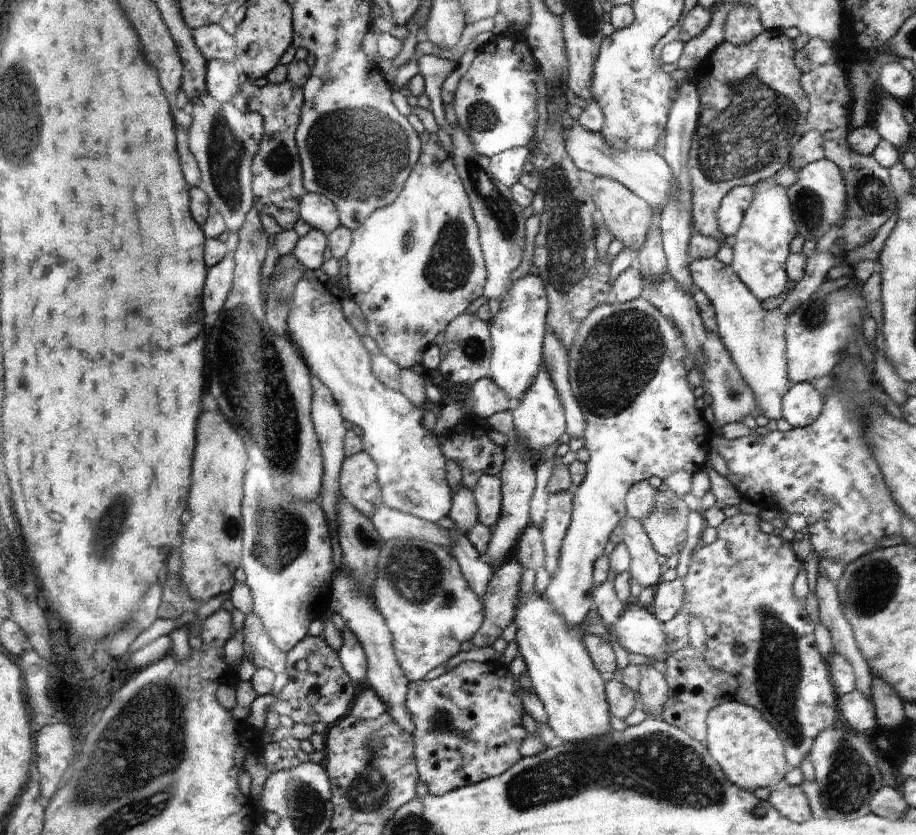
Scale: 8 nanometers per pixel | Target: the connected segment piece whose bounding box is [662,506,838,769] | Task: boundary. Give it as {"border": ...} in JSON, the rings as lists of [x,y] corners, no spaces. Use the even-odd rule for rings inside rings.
{"border":[[[749,507],[748,511],[738,511],[732,514],[732,516],[727,517],[722,524],[717,527],[718,538],[714,540],[713,544],[702,546],[698,552],[694,553],[692,556],[692,561],[688,574],[685,577],[684,587],[685,594],[683,600],[685,601],[685,606],[682,610],[676,614],[676,616],[665,623],[662,624],[662,630],[665,634],[666,650],[665,653],[670,655],[686,648],[689,644],[689,631],[688,623],[690,618],[695,617],[700,619],[703,623],[706,640],[706,650],[705,650],[705,662],[712,666],[712,668],[720,670],[724,673],[729,673],[732,677],[736,677],[738,682],[740,682],[740,690],[737,692],[737,702],[743,703],[744,705],[752,706],[752,708],[757,709],[758,712],[762,714],[762,717],[777,730],[780,734],[780,738],[785,746],[785,760],[788,762],[791,769],[799,769],[804,758],[809,757],[809,753],[816,739],[816,736],[821,735],[828,726],[834,726],[836,720],[838,720],[838,710],[836,710],[836,698],[834,698],[834,688],[833,684],[830,684],[831,676],[828,676],[828,670],[826,670],[826,662],[824,658],[818,652],[818,648],[814,646],[814,623],[810,621],[810,615],[807,614],[804,603],[801,603],[796,599],[794,595],[793,585],[798,575],[798,572],[804,567],[796,556],[793,550],[793,541],[787,541],[782,538],[778,533],[765,534],[761,532],[759,528],[760,519],[756,511]]]}

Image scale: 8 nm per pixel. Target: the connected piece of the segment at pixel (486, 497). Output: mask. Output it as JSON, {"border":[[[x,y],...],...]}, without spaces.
{"border":[[[490,474],[483,475],[473,489],[477,505],[478,521],[486,527],[494,528],[501,519],[500,515],[500,480]]]}

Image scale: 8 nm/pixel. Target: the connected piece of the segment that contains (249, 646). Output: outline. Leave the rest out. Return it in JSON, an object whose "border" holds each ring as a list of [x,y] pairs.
{"border":[[[253,612],[246,617],[242,630],[244,634],[244,656],[256,669],[268,669],[274,674],[285,672],[287,654],[281,652],[270,640]]]}

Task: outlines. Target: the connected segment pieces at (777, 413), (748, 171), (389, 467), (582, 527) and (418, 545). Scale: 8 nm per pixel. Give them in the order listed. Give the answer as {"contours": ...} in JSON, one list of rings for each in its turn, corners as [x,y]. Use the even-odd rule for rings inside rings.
{"contours":[[[[812,250],[807,257],[805,276],[802,281],[799,281],[794,286],[794,290],[786,296],[786,302],[782,304],[782,308],[770,311],[762,308],[762,302],[748,291],[731,266],[723,264],[718,258],[697,259],[689,264],[693,285],[706,294],[715,309],[718,334],[725,348],[729,350],[730,357],[741,370],[745,382],[756,393],[758,414],[766,416],[769,420],[778,421],[781,418],[781,405],[792,387],[788,376],[785,337],[789,315],[824,283],[827,273],[834,267],[834,260],[834,256],[828,251]]],[[[764,30],[754,41],[744,45],[732,45],[727,41],[722,42],[706,60],[702,60],[702,64],[697,66],[694,81],[696,81],[700,89],[702,112],[699,117],[697,130],[693,135],[688,158],[688,169],[691,179],[693,229],[695,233],[716,238],[723,245],[724,243],[722,241],[726,236],[720,232],[717,211],[724,197],[729,195],[735,187],[741,185],[754,187],[756,183],[761,183],[764,180],[772,180],[778,171],[788,167],[788,164],[790,164],[792,151],[798,143],[798,140],[801,140],[803,135],[811,132],[809,128],[810,100],[802,91],[801,85],[799,84],[802,73],[800,73],[800,70],[798,70],[794,63],[798,52],[794,45],[794,39],[791,39],[787,30]]],[[[306,270],[302,274],[301,280],[296,282],[289,300],[287,328],[290,330],[290,336],[294,336],[294,344],[298,344],[302,348],[302,356],[306,356],[310,368],[314,368],[313,376],[324,386],[328,386],[328,390],[332,392],[343,420],[351,422],[362,430],[363,451],[378,464],[378,481],[384,505],[390,509],[419,517],[424,521],[438,523],[448,514],[450,498],[452,498],[452,490],[446,482],[445,456],[440,452],[441,448],[438,448],[438,442],[432,436],[432,430],[431,432],[424,430],[422,410],[413,406],[400,391],[385,388],[377,380],[377,376],[372,370],[373,357],[362,346],[362,338],[358,336],[358,332],[348,324],[348,320],[342,314],[342,300],[348,296],[350,294],[344,288],[340,288],[340,284],[336,280],[328,278],[322,270],[316,270],[316,272]]],[[[644,296],[624,303],[612,302],[610,305],[602,304],[597,306],[589,313],[589,316],[581,324],[578,330],[578,336],[569,348],[569,382],[576,398],[579,403],[579,408],[583,413],[586,427],[583,433],[583,438],[586,441],[585,448],[590,453],[590,460],[585,463],[585,476],[583,482],[574,489],[573,494],[573,510],[571,513],[571,522],[566,532],[564,541],[560,546],[559,564],[557,570],[551,575],[550,583],[545,589],[542,596],[562,617],[573,626],[574,629],[582,630],[582,624],[585,622],[586,614],[594,608],[593,605],[593,590],[596,588],[593,582],[593,567],[595,561],[602,557],[604,554],[604,546],[610,538],[610,532],[622,522],[626,516],[627,505],[625,504],[626,494],[630,488],[643,480],[648,481],[648,478],[656,476],[662,480],[666,479],[670,474],[675,471],[684,470],[690,474],[694,474],[694,470],[698,466],[704,464],[708,450],[710,450],[710,434],[708,434],[708,426],[704,424],[704,420],[700,418],[700,412],[696,408],[696,396],[692,392],[692,386],[688,383],[687,374],[688,370],[684,368],[682,360],[686,358],[686,349],[688,345],[685,344],[685,338],[681,336],[681,330],[676,325],[672,324],[668,318],[662,316],[660,310],[652,304]]],[[[391,539],[385,542],[384,547],[382,548],[380,559],[377,567],[377,578],[376,582],[374,582],[374,590],[373,590],[373,600],[375,604],[375,608],[378,610],[378,613],[384,618],[384,623],[392,636],[392,649],[398,662],[400,668],[404,674],[406,674],[406,678],[408,681],[420,681],[420,678],[424,678],[430,670],[434,670],[440,665],[444,664],[460,652],[460,646],[462,646],[462,642],[472,641],[474,636],[477,635],[478,628],[482,626],[482,602],[478,600],[478,596],[473,592],[470,585],[465,580],[463,574],[460,574],[460,568],[458,568],[458,562],[456,562],[457,558],[452,558],[446,550],[440,545],[436,545],[430,543],[429,541],[424,541],[421,539]]]]}

